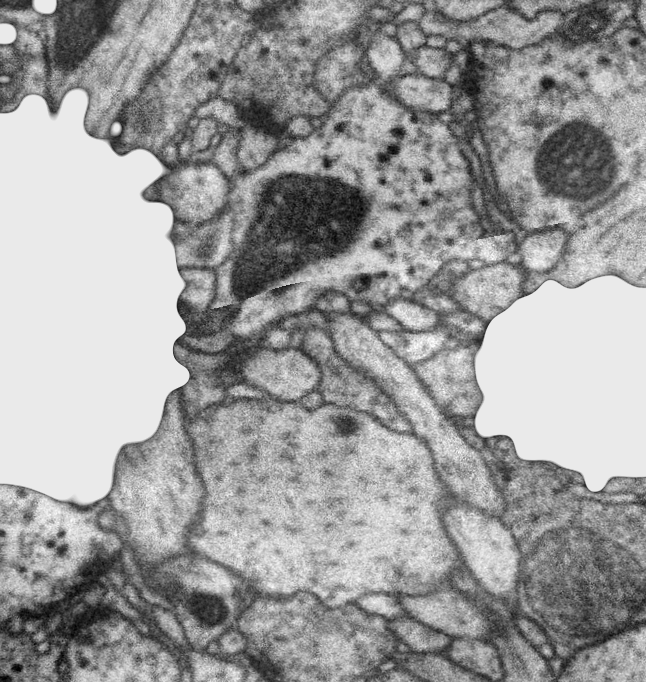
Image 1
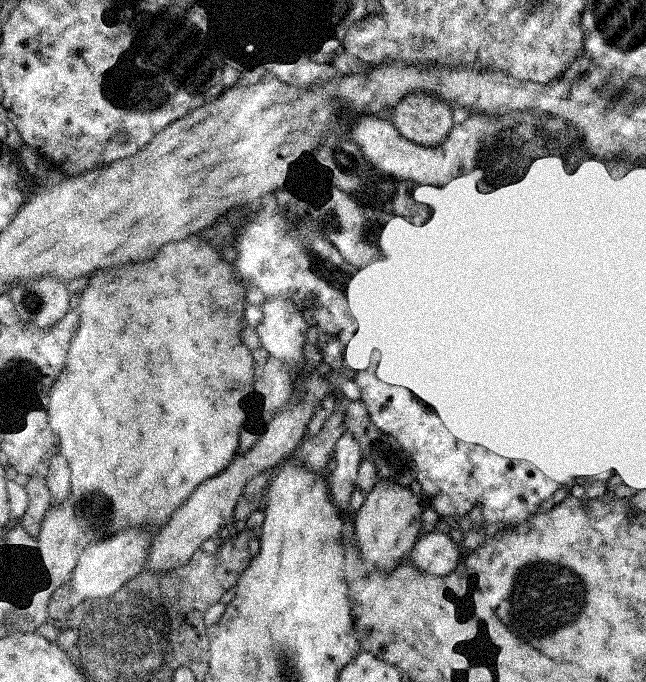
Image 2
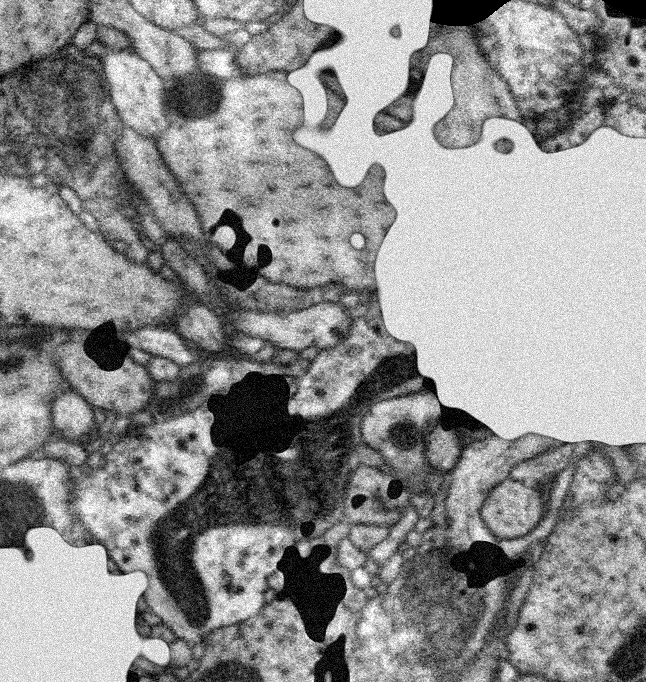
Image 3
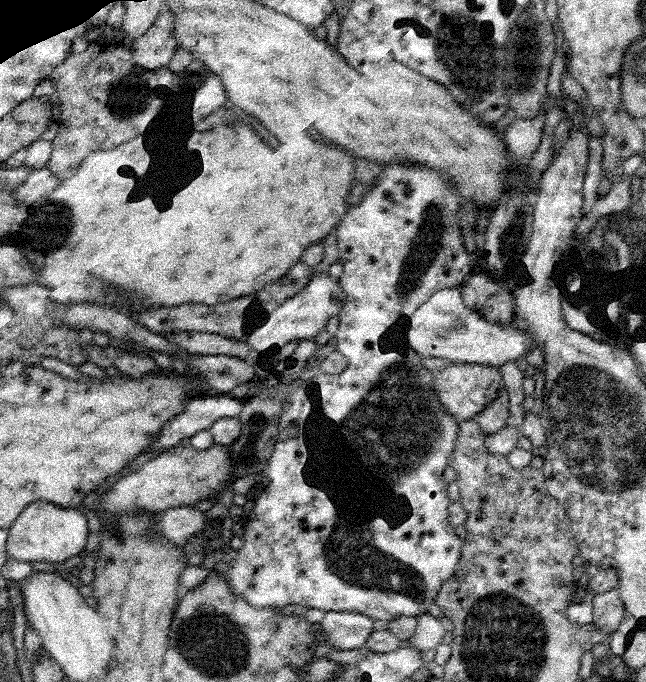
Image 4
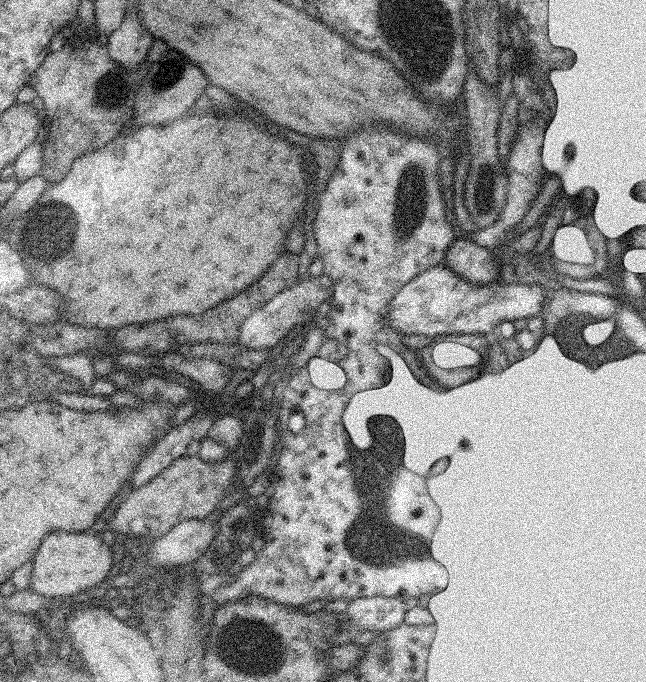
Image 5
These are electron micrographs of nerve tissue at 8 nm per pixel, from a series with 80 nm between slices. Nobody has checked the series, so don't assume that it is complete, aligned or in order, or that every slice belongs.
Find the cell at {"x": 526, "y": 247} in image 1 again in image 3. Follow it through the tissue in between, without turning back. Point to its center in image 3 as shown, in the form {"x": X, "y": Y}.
{"x": 73, "y": 420}

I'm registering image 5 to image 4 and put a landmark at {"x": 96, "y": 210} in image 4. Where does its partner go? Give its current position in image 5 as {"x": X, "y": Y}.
{"x": 97, "y": 208}

